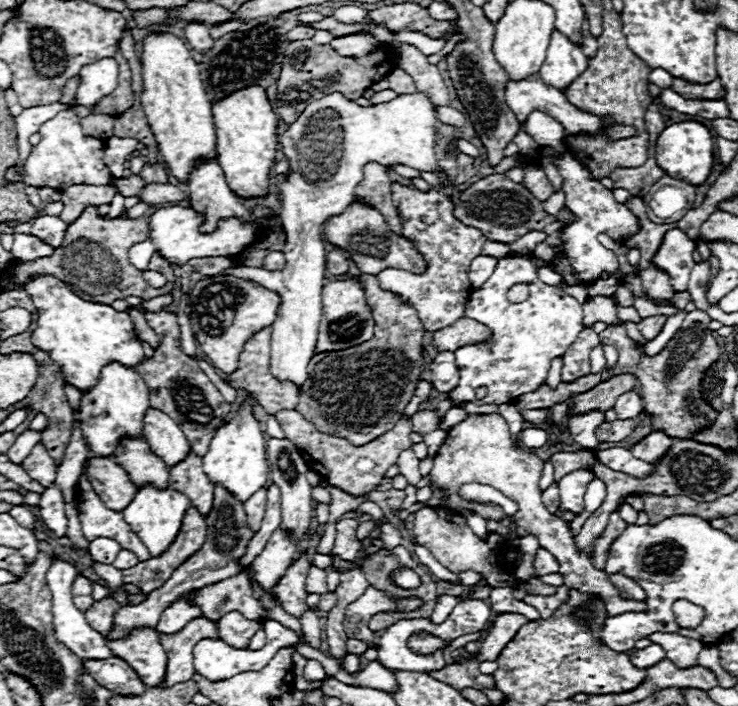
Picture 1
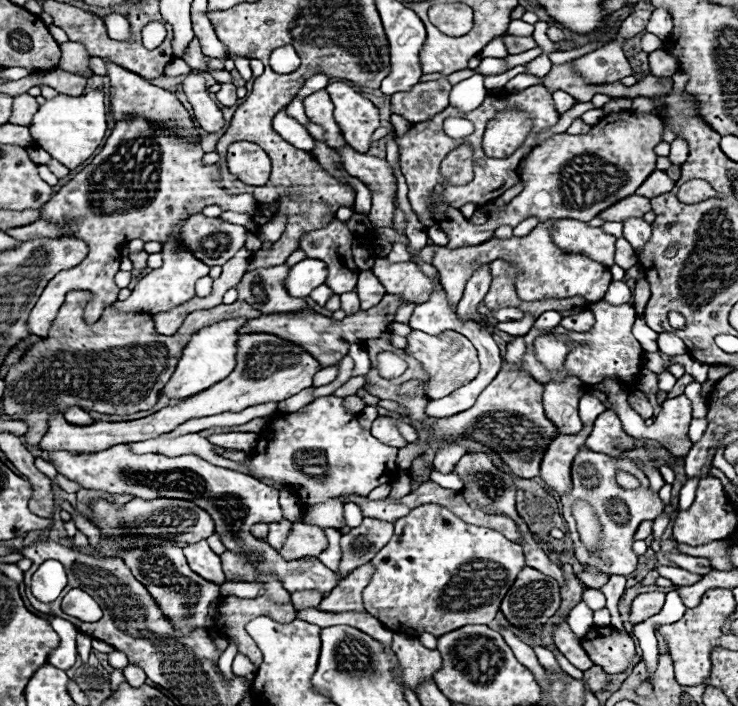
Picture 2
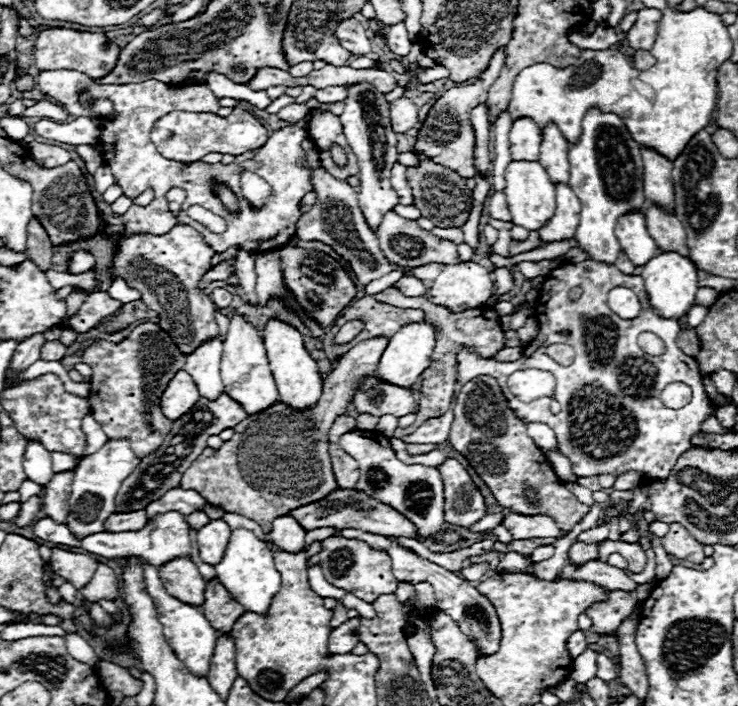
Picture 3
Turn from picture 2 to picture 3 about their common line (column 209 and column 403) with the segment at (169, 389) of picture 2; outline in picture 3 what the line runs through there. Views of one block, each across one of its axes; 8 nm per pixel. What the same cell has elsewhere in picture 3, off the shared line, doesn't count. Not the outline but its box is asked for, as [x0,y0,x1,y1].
[376,322,436,388]

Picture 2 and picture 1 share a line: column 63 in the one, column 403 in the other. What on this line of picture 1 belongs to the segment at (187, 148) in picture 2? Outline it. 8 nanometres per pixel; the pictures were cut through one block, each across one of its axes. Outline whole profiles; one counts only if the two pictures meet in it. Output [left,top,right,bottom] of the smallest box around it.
[376,182,486,332]

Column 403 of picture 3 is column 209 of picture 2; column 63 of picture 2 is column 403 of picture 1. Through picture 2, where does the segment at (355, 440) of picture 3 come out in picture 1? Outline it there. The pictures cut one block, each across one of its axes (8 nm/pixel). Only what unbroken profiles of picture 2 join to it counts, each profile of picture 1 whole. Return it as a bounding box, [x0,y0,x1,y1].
[396,448,420,484]

